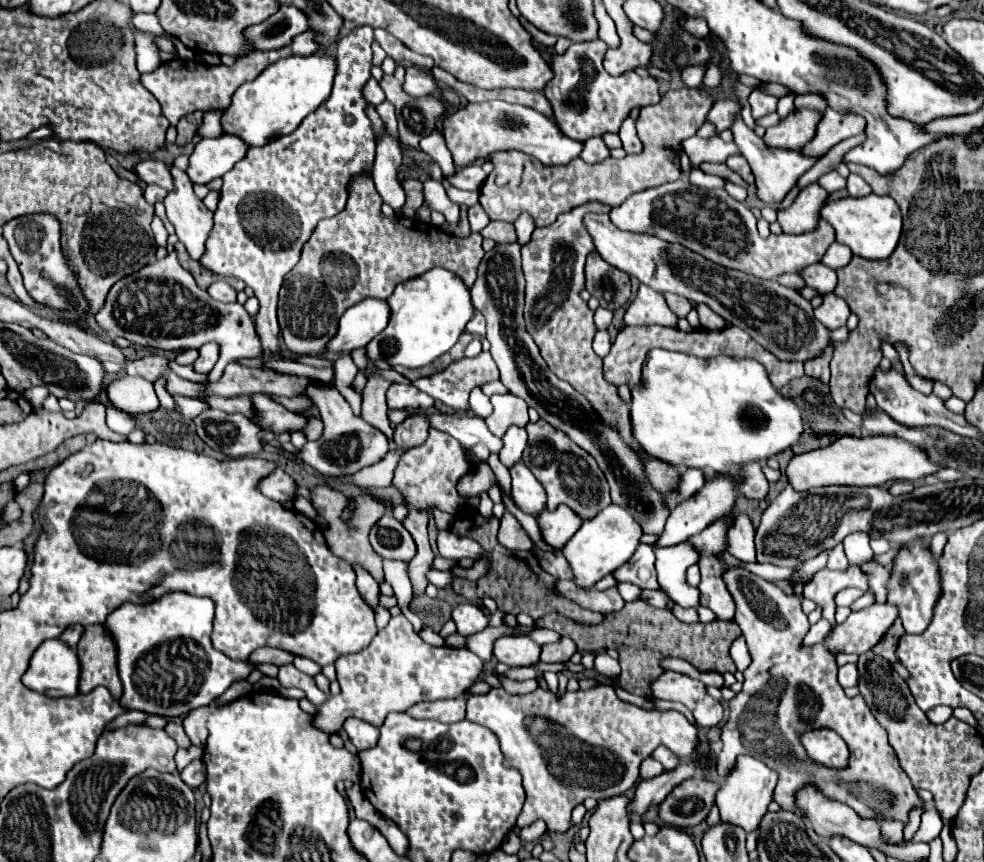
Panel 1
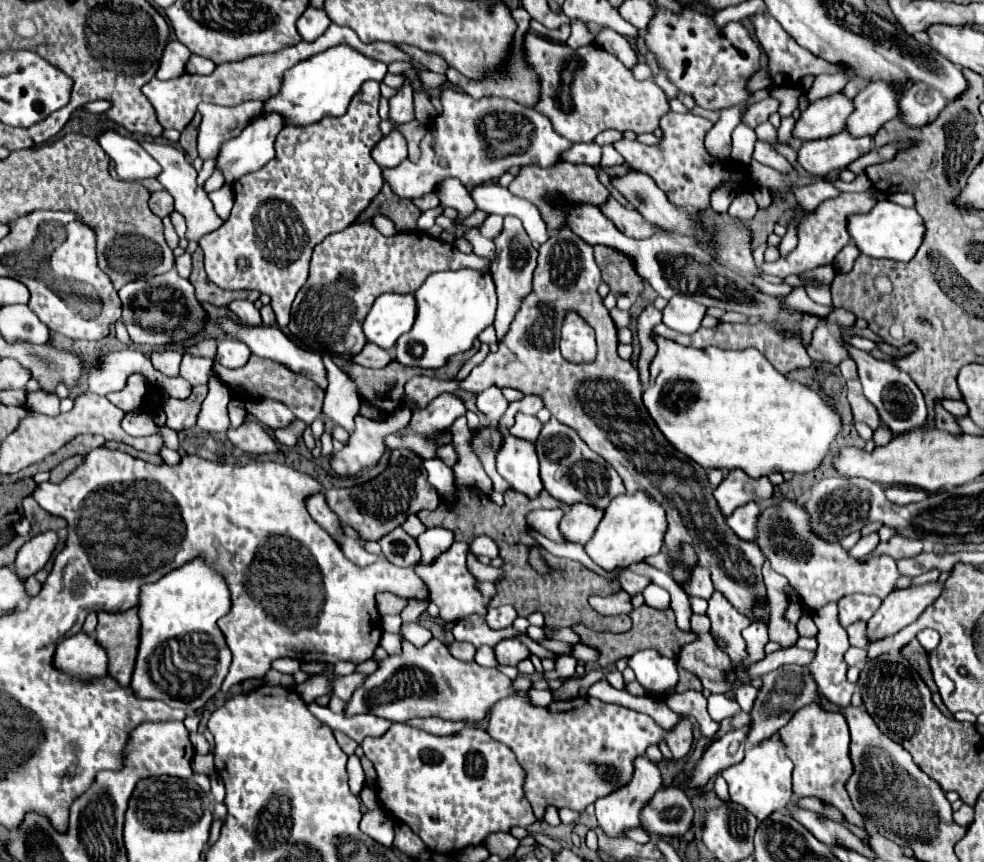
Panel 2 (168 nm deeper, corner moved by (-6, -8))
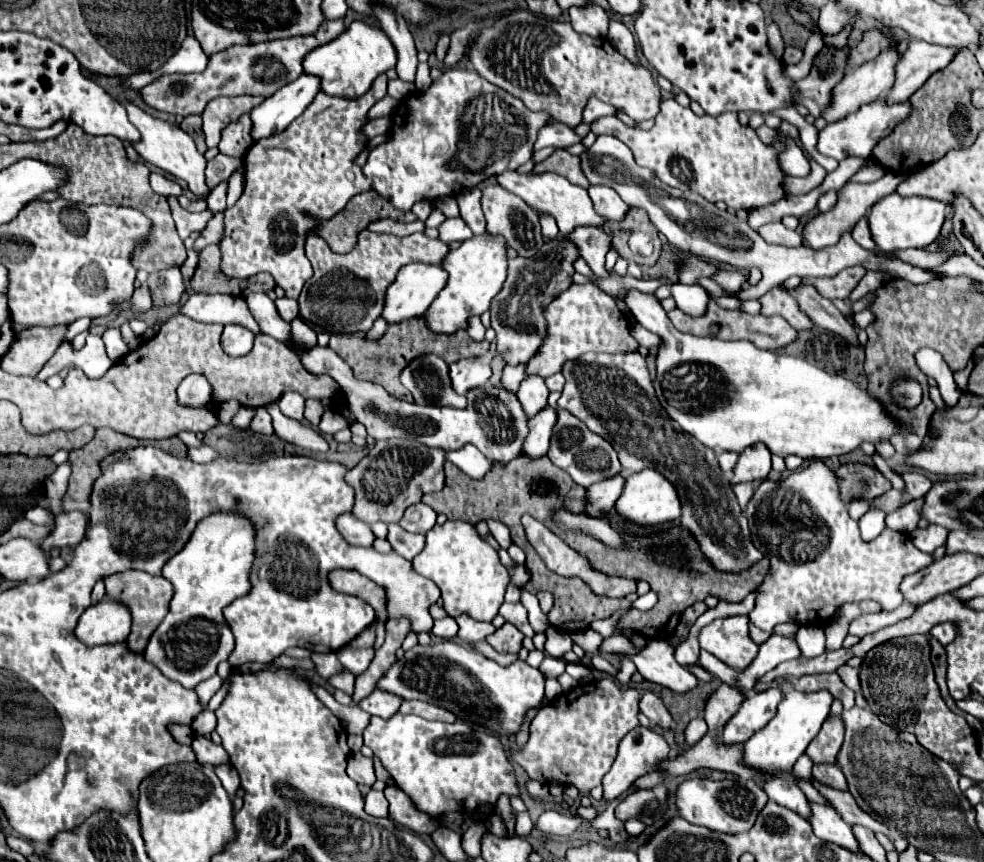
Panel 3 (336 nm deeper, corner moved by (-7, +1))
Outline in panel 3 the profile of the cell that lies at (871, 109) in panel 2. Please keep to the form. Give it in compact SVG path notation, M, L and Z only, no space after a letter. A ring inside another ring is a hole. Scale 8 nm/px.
M911 39L909 49L903 53L897 65L897 79L893 89L885 95L889 103L907 101L933 73L945 69L959 49L947 49L939 45L927 45L925 41Z

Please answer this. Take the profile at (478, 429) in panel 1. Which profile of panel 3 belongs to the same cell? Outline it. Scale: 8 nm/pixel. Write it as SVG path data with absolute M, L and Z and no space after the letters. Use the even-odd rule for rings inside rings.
M549 405L529 421L529 435L523 443L525 455L543 457L549 451L549 441L551 441L555 421L557 421L557 409Z

